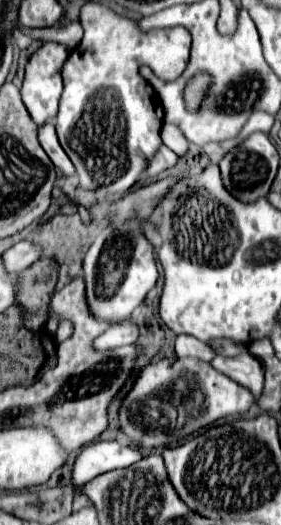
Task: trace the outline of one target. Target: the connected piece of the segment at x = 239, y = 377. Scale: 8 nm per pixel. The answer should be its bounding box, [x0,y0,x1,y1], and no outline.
[211,353,264,399]

